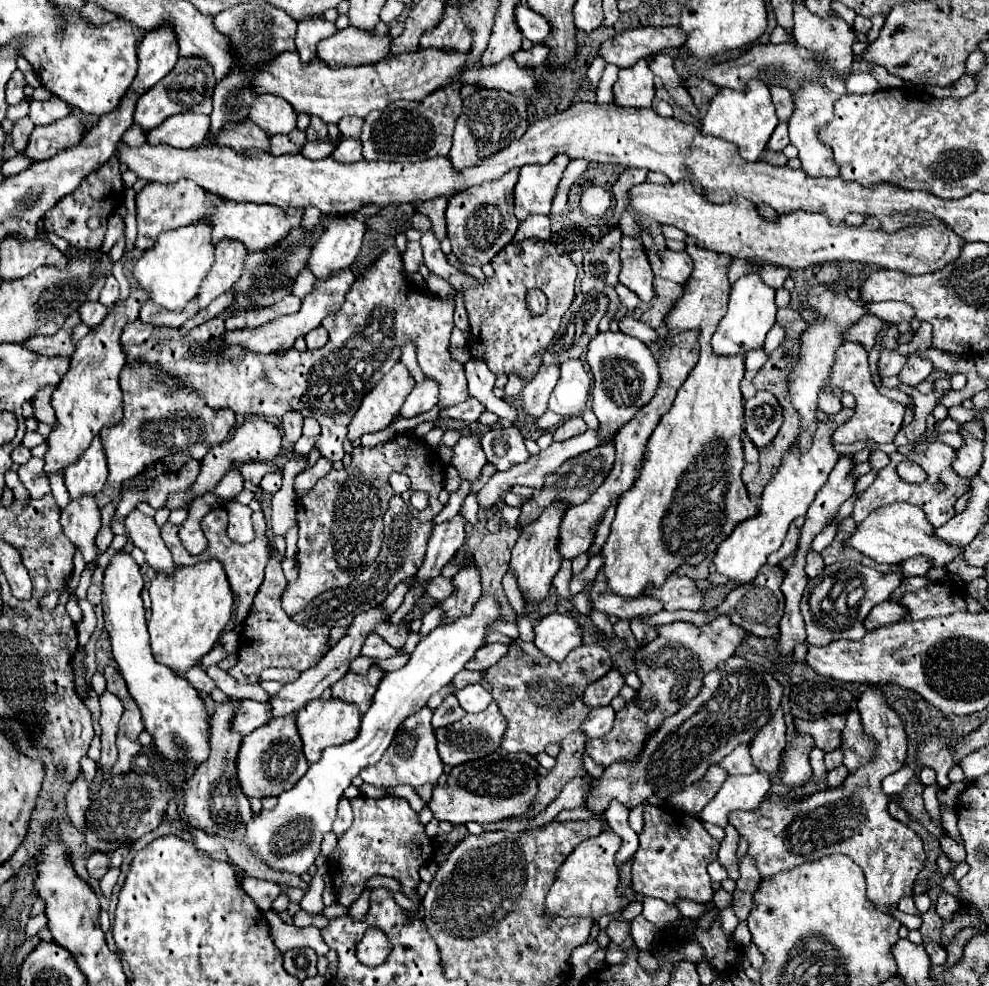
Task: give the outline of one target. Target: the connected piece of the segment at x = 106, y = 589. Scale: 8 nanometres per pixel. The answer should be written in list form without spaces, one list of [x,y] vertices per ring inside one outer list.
[[[123,549],[113,553],[103,579],[105,629],[113,645],[113,657],[127,681],[131,697],[141,709],[145,729],[151,733],[157,753],[175,767],[183,769],[187,777],[193,777],[199,765],[209,757],[209,713],[199,691],[185,677],[171,673],[171,669],[153,659],[141,589],[143,577],[135,559]]]

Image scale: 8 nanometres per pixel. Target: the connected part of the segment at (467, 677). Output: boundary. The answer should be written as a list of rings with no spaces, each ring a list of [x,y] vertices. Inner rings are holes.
[[[463,669],[463,671],[453,679],[451,685],[455,687],[455,691],[459,691],[459,689],[463,689],[463,687],[469,685],[469,683],[479,683],[481,677],[483,677],[483,671],[467,671],[467,669]]]

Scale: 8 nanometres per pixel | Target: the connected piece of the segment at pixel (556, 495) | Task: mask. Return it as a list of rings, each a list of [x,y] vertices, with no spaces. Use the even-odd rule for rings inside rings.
[[[599,445],[587,453],[581,453],[577,457],[573,457],[571,461],[565,461],[563,467],[559,467],[559,471],[551,473],[551,477],[547,477],[543,491],[539,495],[533,495],[531,499],[525,501],[525,505],[521,507],[521,517],[519,517],[519,529],[525,523],[531,523],[533,517],[539,517],[539,511],[543,511],[547,505],[551,505],[553,501],[567,501],[571,505],[579,505],[583,501],[589,499],[589,495],[605,481],[605,477],[611,473],[613,469],[613,461],[615,461],[615,445]]]

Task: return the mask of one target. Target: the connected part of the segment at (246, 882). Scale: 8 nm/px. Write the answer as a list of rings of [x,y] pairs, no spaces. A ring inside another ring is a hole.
[[[245,877],[241,883],[243,883],[243,889],[251,895],[251,899],[255,901],[259,910],[263,912],[272,909],[273,901],[282,891],[279,884],[253,879],[253,877]]]

